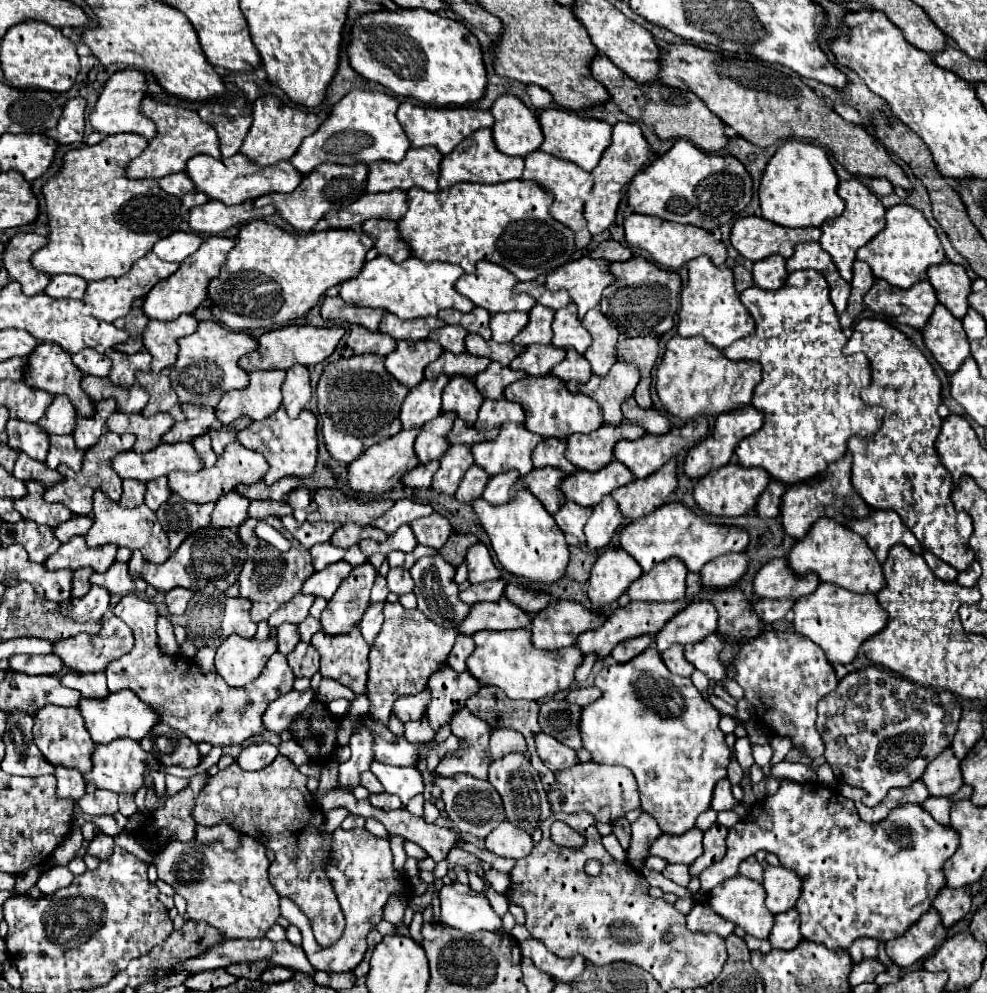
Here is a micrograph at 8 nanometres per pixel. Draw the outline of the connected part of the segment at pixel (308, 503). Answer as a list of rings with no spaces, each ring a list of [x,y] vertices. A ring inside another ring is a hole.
[[[304,489],[290,491],[288,493],[288,505],[294,509],[294,517],[300,523],[304,523],[306,521],[306,515],[310,511],[314,511],[314,501],[310,497],[310,491],[304,491]]]

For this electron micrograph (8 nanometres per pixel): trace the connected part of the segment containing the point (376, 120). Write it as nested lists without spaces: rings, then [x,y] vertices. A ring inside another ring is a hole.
[[[360,89],[350,91],[334,105],[332,113],[318,127],[318,131],[302,141],[294,157],[290,157],[290,163],[302,175],[314,171],[322,163],[338,163],[338,165],[356,165],[356,163],[370,165],[374,161],[398,163],[410,149],[410,141],[406,141],[406,135],[398,125],[396,109],[398,101],[388,93],[360,91]]]

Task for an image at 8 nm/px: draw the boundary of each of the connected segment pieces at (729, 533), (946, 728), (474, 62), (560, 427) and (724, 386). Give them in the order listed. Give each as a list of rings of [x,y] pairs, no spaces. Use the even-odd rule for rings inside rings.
[[[666,503],[650,517],[644,517],[642,521],[632,521],[618,535],[618,547],[626,551],[630,557],[634,557],[644,573],[648,573],[656,563],[672,557],[682,559],[688,571],[698,573],[708,561],[732,551],[742,553],[746,545],[748,545],[746,531],[738,527],[702,521],[692,511],[688,511],[682,503]]]
[[[866,667],[862,671],[848,673],[838,687],[822,697],[818,703],[816,729],[824,741],[824,757],[832,767],[838,783],[864,789],[868,793],[866,805],[876,807],[892,787],[906,787],[918,781],[928,767],[946,747],[950,747],[952,737],[960,719],[960,703],[954,693],[942,693],[942,689],[922,689],[920,685],[910,685],[894,673],[886,673],[880,667]]]
[[[398,9],[394,11],[378,11],[362,15],[352,25],[352,41],[348,45],[350,65],[366,79],[380,83],[394,95],[412,97],[430,107],[446,107],[458,105],[466,107],[468,103],[476,103],[484,97],[488,77],[484,67],[484,55],[480,49],[480,41],[476,35],[458,19],[440,17],[438,13],[430,13],[426,9]]]
[[[554,375],[524,377],[504,389],[504,399],[522,405],[526,413],[524,427],[540,437],[566,439],[570,433],[592,433],[602,425],[602,411],[598,409],[598,403],[584,393],[570,393]]]
[[[674,335],[664,351],[664,357],[656,369],[656,393],[664,405],[664,409],[672,417],[680,419],[696,419],[696,417],[716,417],[722,413],[736,411],[740,407],[750,405],[754,387],[762,381],[762,367],[754,361],[730,361],[722,355],[720,349],[714,349],[712,345],[706,345],[702,337],[690,337],[684,339],[680,335]]]

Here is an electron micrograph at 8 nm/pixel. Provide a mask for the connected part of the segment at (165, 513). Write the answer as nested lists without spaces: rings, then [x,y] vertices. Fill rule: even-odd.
[[[172,495],[160,509],[156,511],[156,517],[166,531],[170,539],[170,551],[178,549],[178,545],[194,531],[210,525],[210,513],[214,509],[214,503],[194,505],[182,501],[178,495]]]

